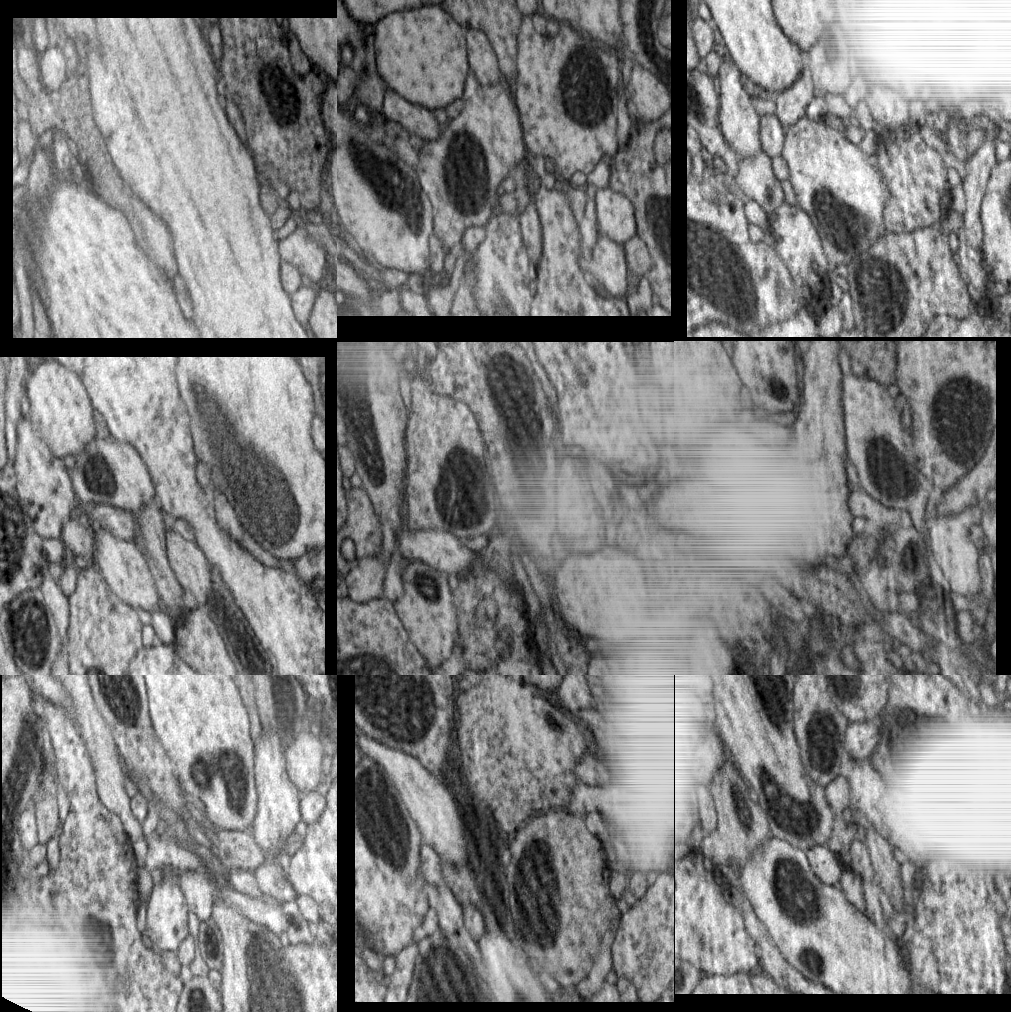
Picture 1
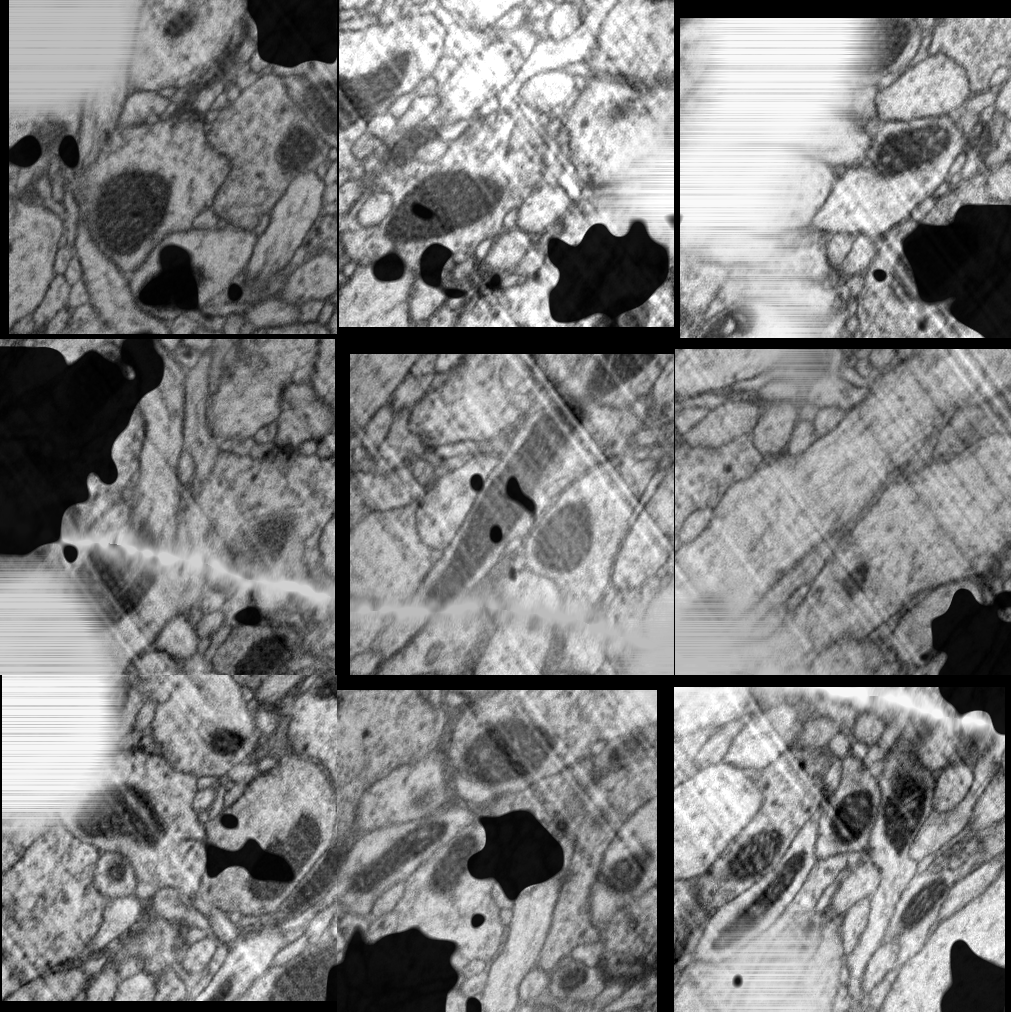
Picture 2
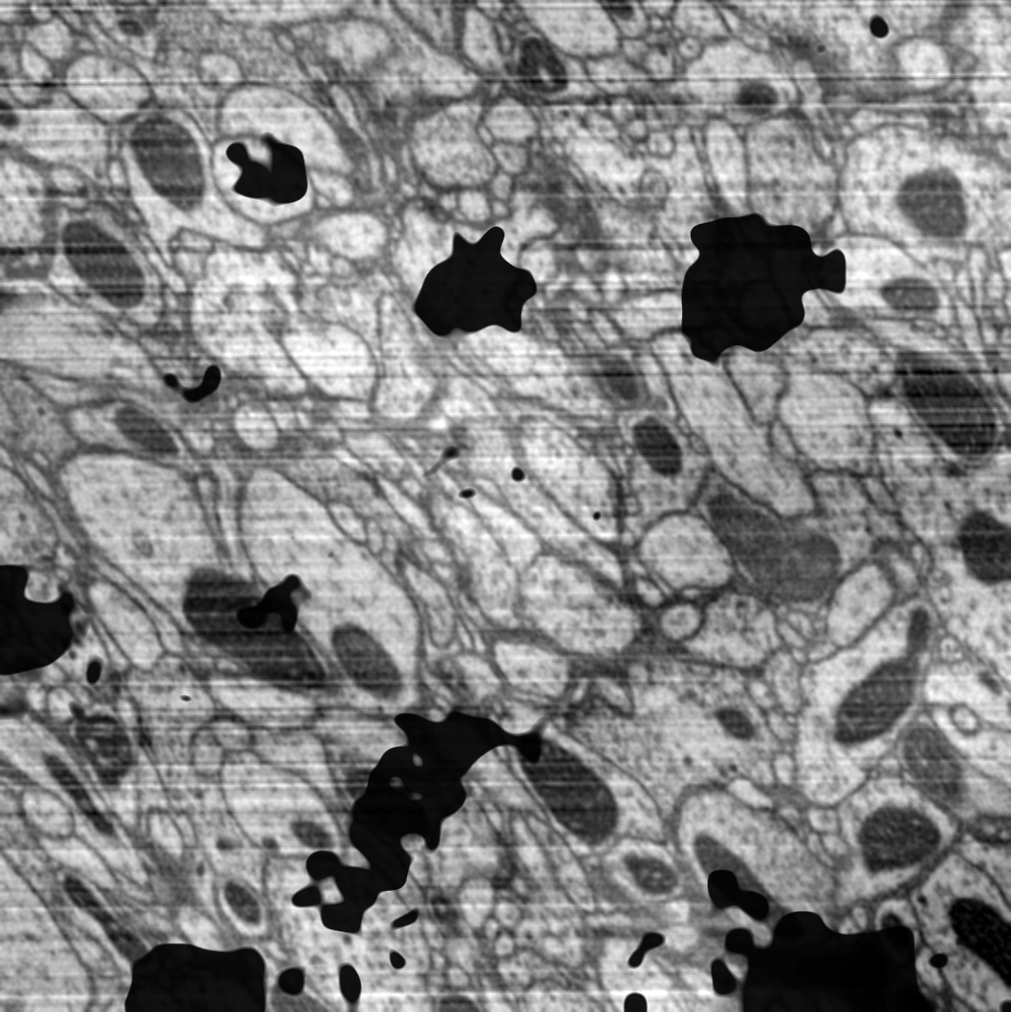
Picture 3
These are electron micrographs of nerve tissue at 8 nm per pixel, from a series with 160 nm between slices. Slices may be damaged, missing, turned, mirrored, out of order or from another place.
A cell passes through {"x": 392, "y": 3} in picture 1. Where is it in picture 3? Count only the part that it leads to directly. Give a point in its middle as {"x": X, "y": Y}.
{"x": 275, "y": 114}

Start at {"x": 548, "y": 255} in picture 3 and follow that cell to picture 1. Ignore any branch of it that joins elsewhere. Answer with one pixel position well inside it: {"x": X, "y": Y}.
{"x": 608, "y": 264}

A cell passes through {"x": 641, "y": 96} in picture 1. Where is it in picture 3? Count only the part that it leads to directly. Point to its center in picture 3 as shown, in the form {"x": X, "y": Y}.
{"x": 511, "y": 122}

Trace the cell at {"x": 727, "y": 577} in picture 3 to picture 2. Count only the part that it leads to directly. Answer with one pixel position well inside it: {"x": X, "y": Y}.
{"x": 382, "y": 556}

